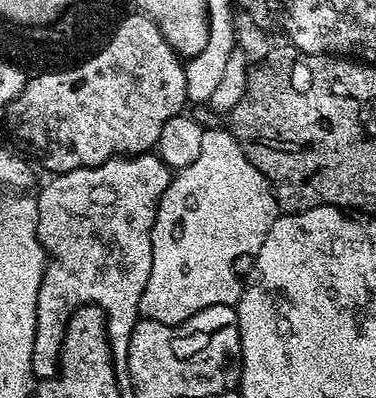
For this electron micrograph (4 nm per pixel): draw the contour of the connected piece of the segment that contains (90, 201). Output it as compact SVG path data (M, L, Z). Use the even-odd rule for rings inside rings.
M145 153L143 155L121 155L107 159L102 165L93 167L79 167L73 171L67 171L61 175L53 174L52 179L40 191L40 196L35 196L34 207L36 210L36 237L44 246L47 256L44 265L42 285L38 285L38 305L36 306L36 328L34 329L34 353L32 354L32 374L37 380L52 379L56 375L56 369L60 366L60 350L64 340L64 327L70 321L70 317L78 307L84 307L87 303L96 303L104 311L108 319L108 340L112 346L112 358L117 364L124 365L128 362L128 350L130 349L130 333L134 333L136 320L141 318L140 302L142 293L146 289L146 281L150 281L150 265L152 264L152 226L154 225L156 210L160 208L160 198L174 178L174 171L163 162L159 154Z

